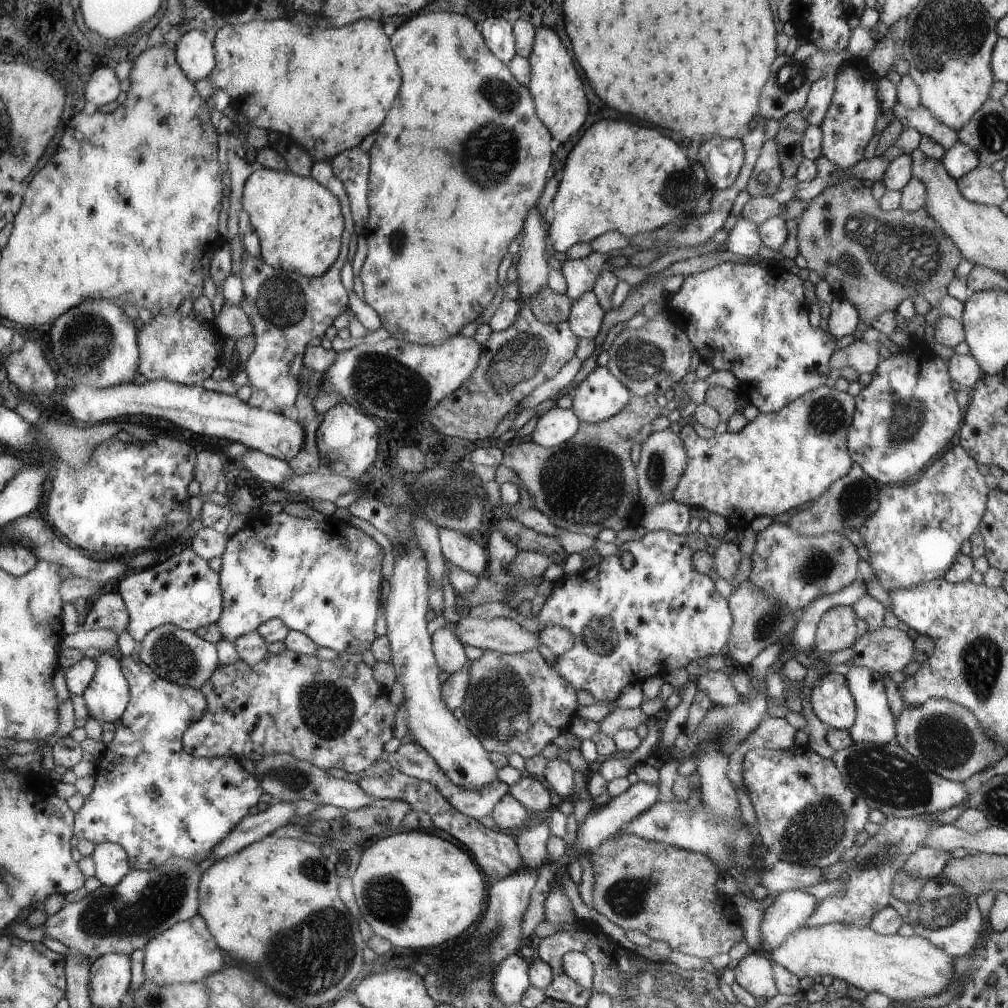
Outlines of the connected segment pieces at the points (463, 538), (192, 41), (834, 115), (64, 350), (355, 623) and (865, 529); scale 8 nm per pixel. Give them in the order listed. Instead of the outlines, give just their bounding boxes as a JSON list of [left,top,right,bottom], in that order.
[[438,527,489,580],[175,30,216,82],[820,68,880,169],[50,299,136,387],[218,512,385,655],[858,445,988,593]]

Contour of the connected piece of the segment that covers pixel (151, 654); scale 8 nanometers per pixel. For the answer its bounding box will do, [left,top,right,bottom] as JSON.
[138,623,220,689]

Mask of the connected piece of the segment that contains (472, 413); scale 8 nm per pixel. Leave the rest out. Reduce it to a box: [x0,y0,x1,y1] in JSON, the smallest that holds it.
[428,305,579,444]

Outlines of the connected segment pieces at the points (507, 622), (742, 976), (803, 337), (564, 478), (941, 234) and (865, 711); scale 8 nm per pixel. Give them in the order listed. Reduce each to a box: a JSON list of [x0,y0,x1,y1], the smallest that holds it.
[[455,611,541,654],[733,950,779,1000],[666,262,836,414],[501,393,661,539],[796,179,962,341],[844,667,898,745]]

